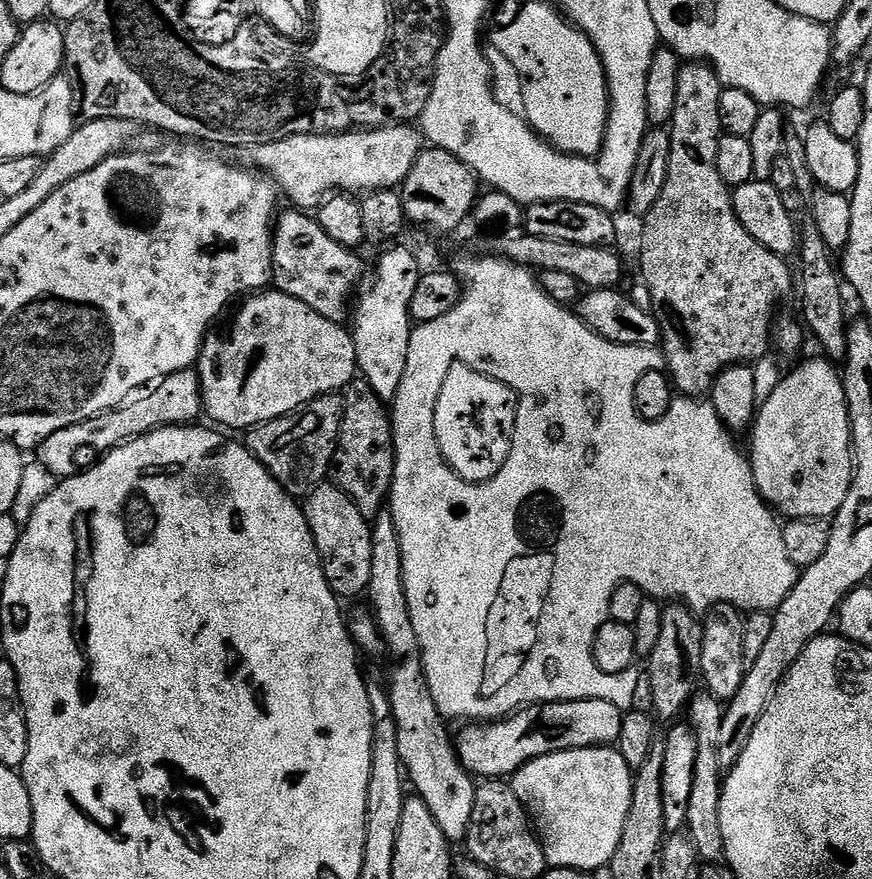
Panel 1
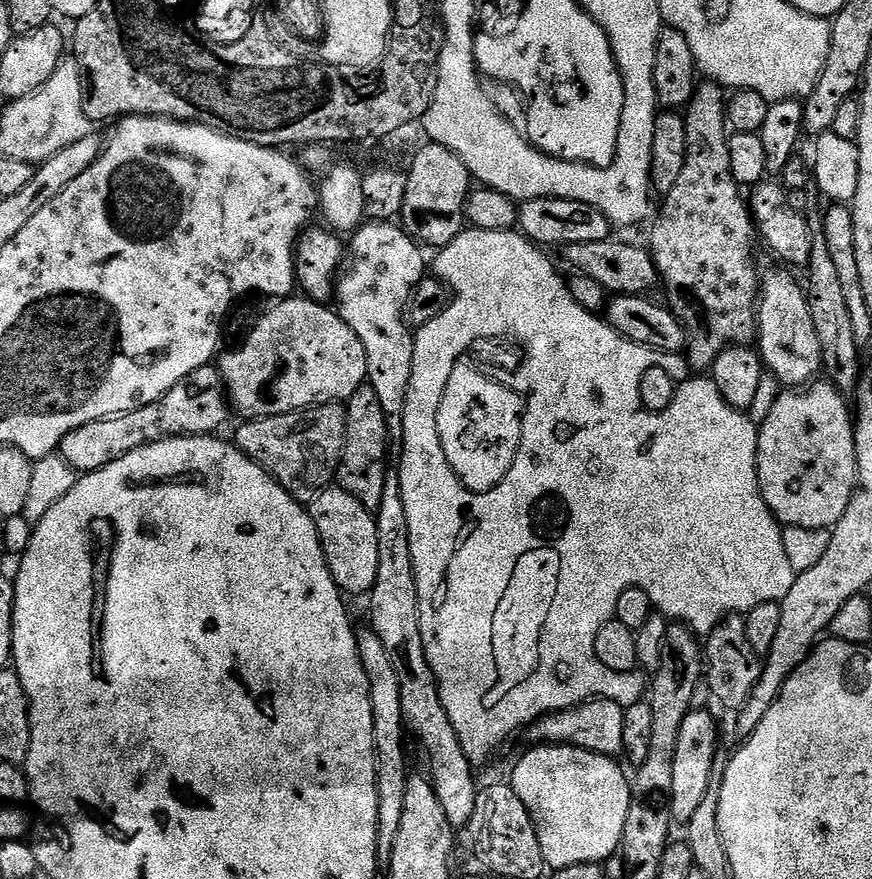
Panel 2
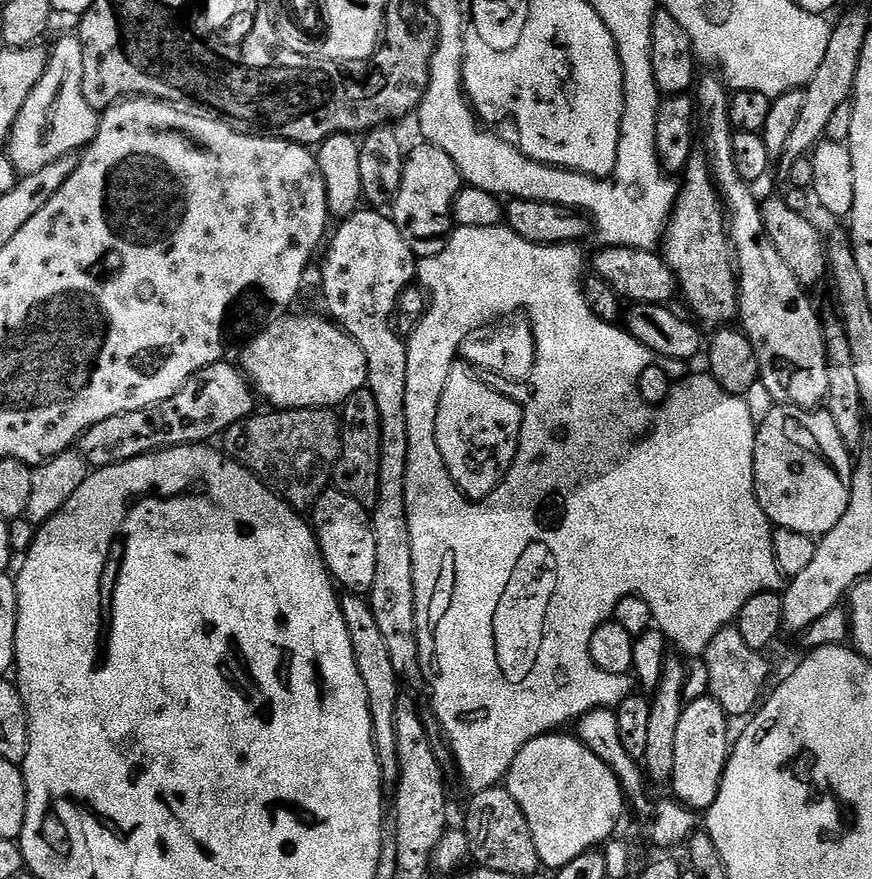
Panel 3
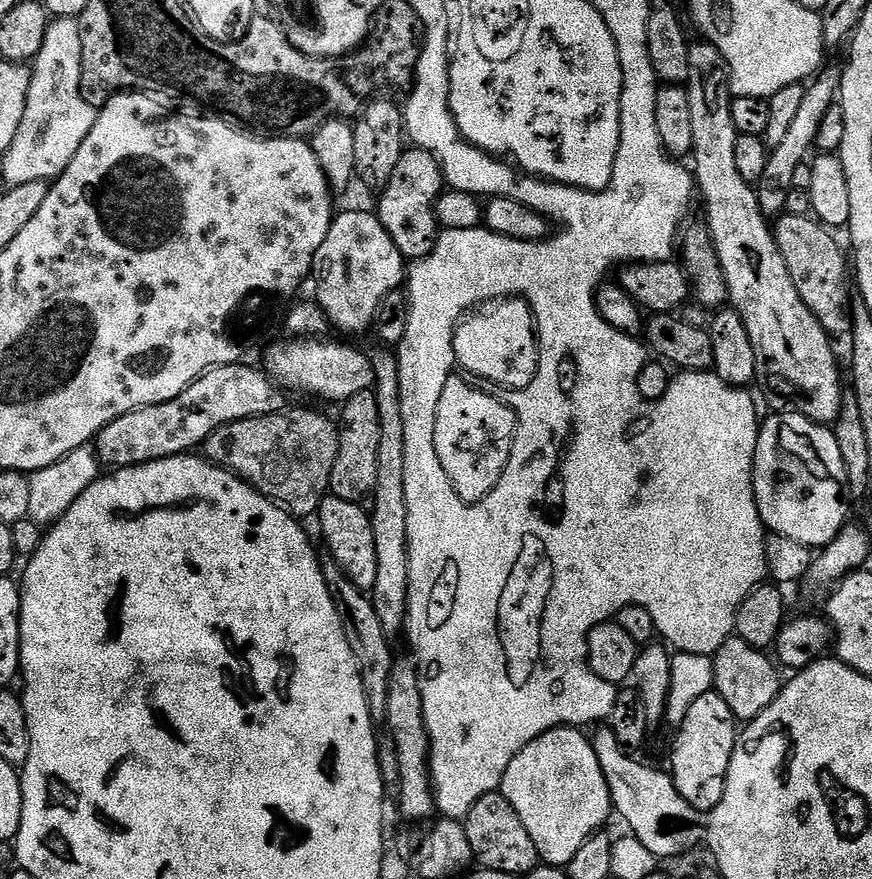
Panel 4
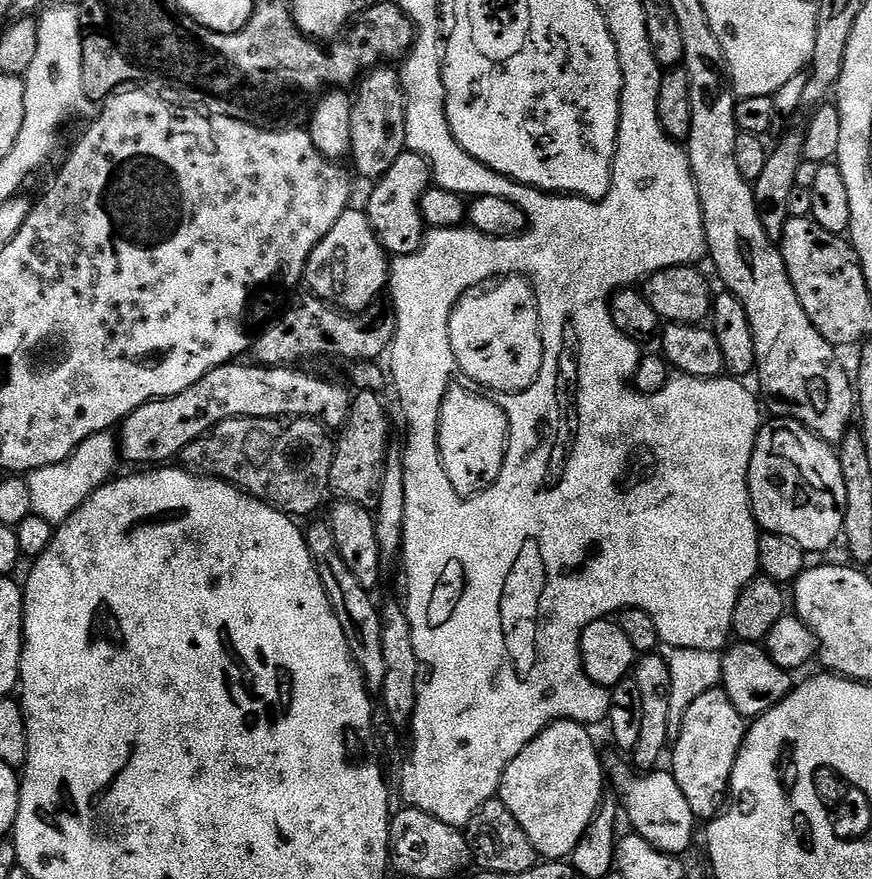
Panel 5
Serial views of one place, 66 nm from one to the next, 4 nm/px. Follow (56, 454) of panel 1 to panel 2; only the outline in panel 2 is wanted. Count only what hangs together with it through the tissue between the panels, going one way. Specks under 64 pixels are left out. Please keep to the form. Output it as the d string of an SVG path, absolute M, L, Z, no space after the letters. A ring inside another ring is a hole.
M219 367L199 368L187 380L178 382L178 386L174 386L162 398L146 406L124 412L120 416L107 416L101 420L86 422L86 426L78 426L78 430L62 438L58 455L76 469L77 473L97 472L110 462L159 440L219 433L219 428L228 420L228 412L230 413L230 401Z

